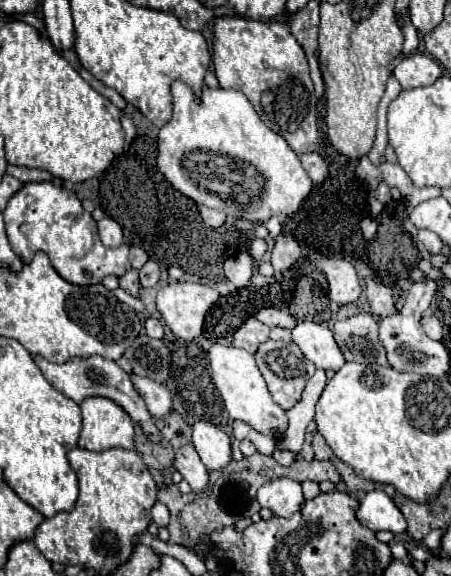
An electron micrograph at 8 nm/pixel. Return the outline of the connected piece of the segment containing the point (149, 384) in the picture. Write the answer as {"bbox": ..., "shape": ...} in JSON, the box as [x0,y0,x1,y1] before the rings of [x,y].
{"bbox":[132,373,172,419],"shape":[[[132,373],[132,379],[134,379],[136,389],[144,397],[146,407],[152,413],[152,417],[164,419],[164,417],[168,417],[172,413],[172,395],[164,385],[156,383],[156,381],[148,379],[148,377],[136,377],[134,373]]]}

